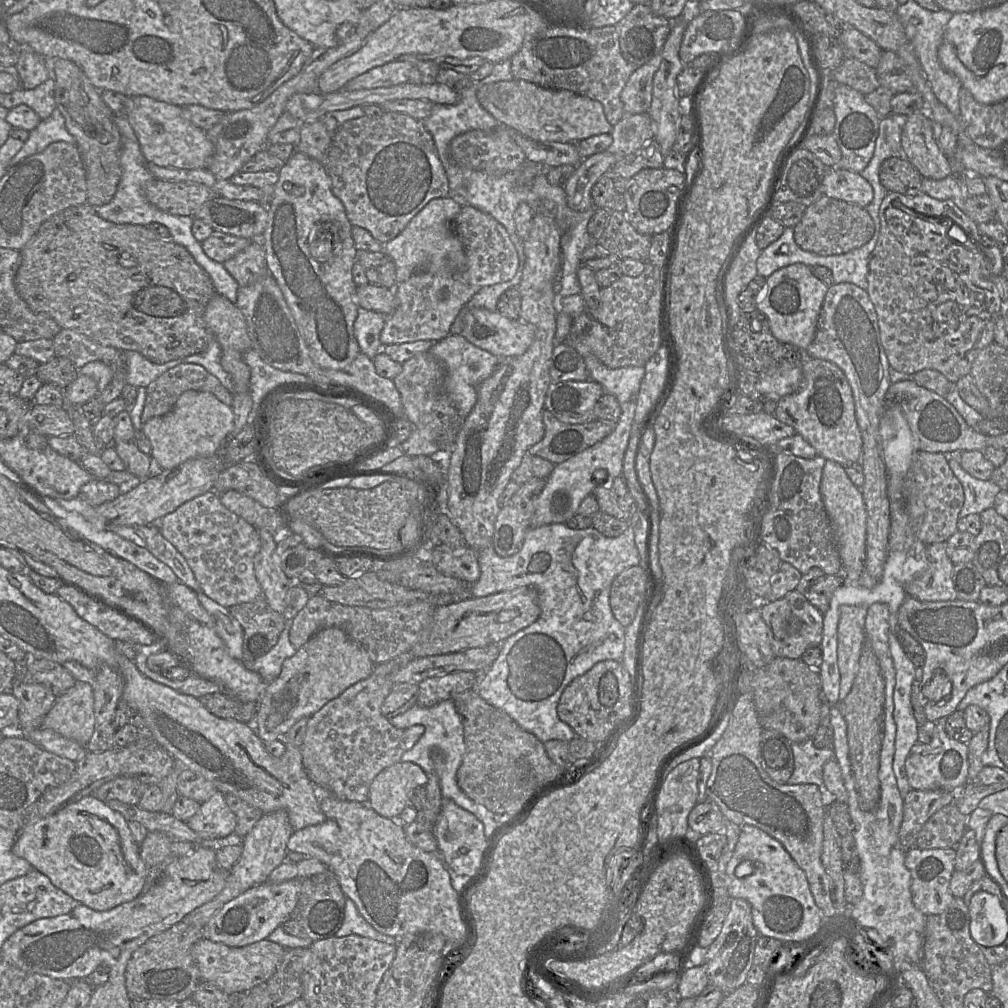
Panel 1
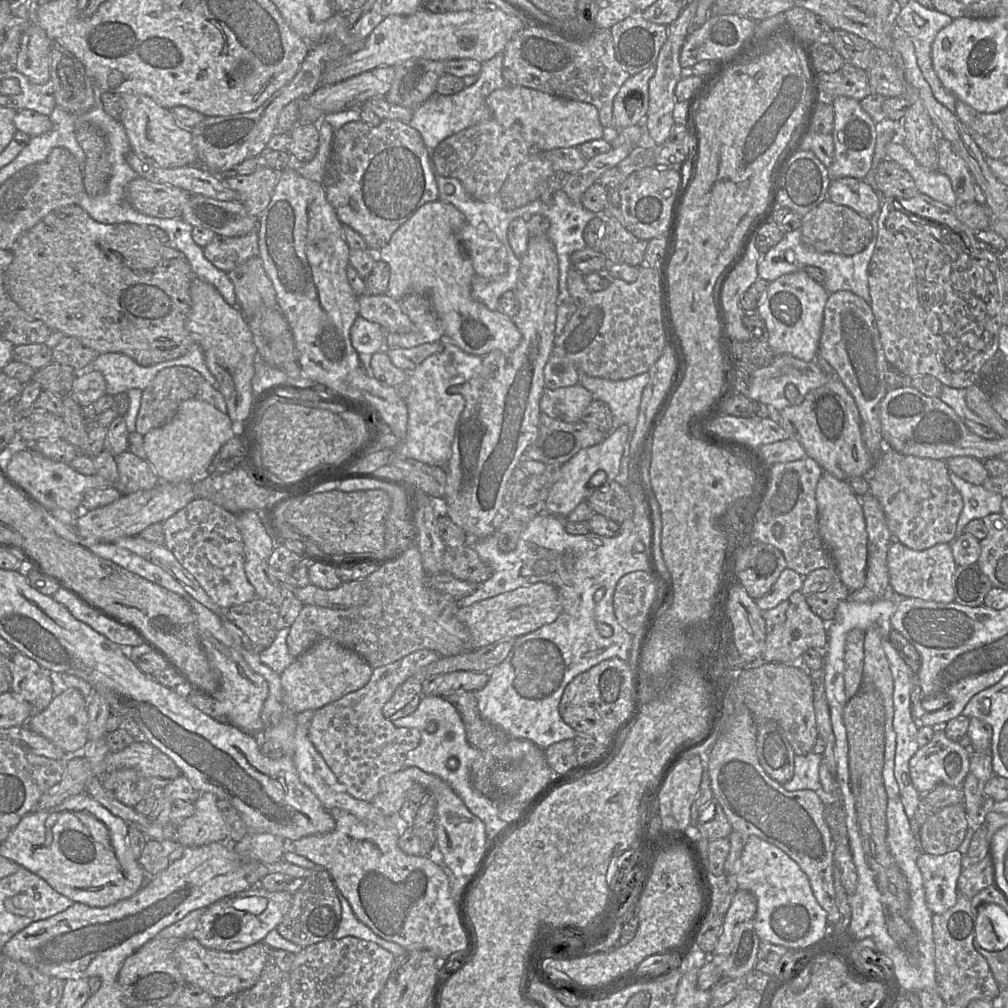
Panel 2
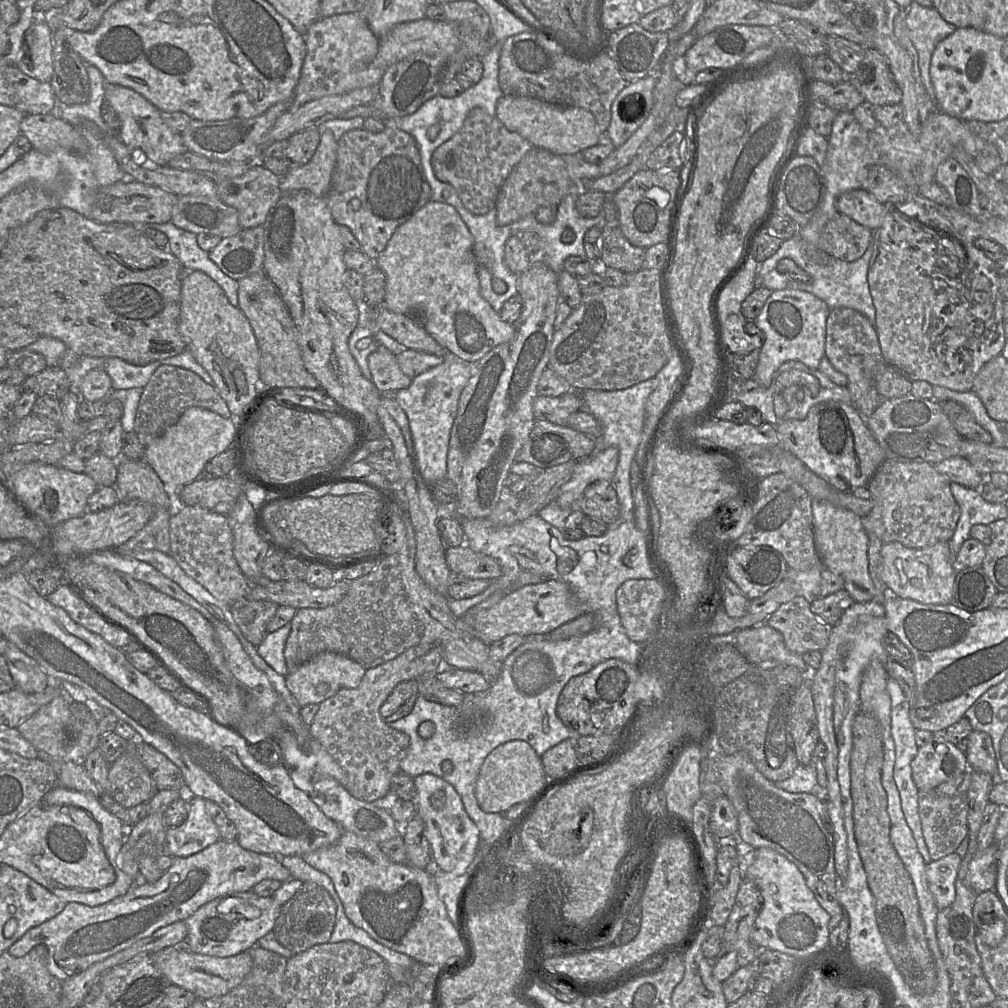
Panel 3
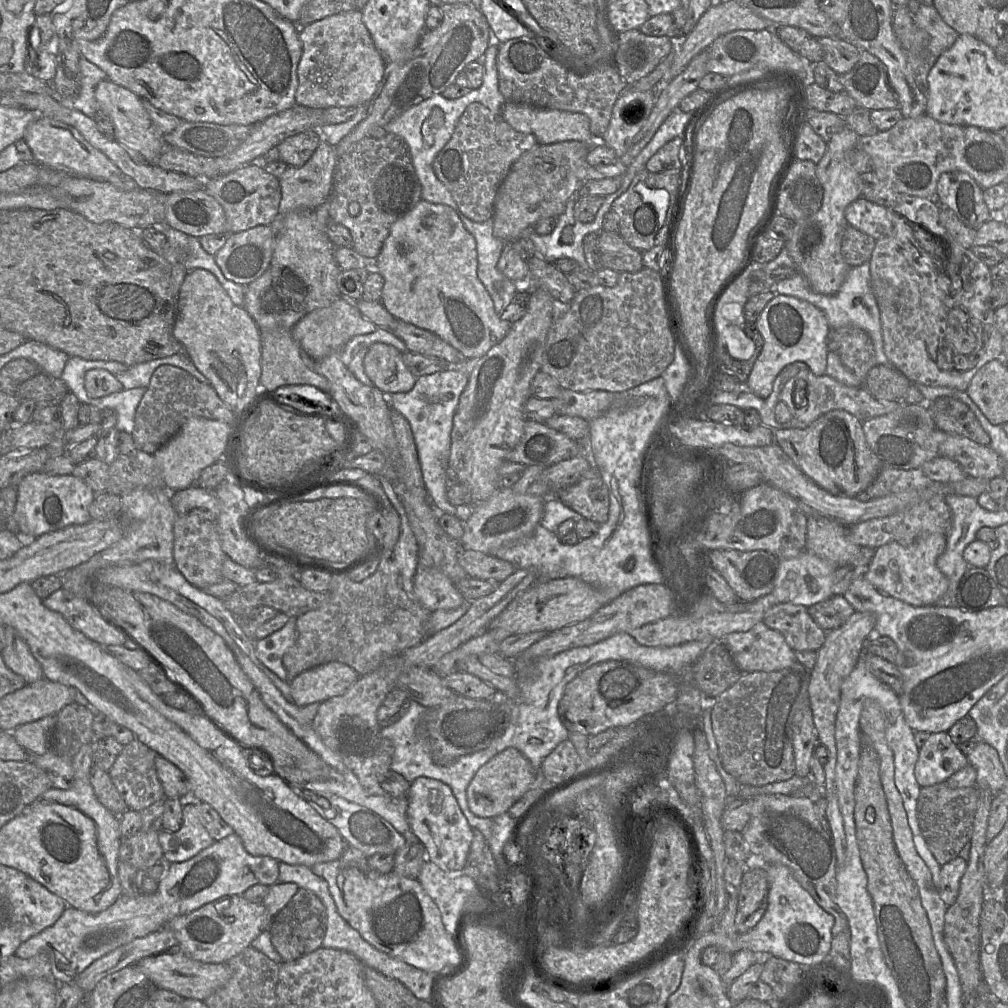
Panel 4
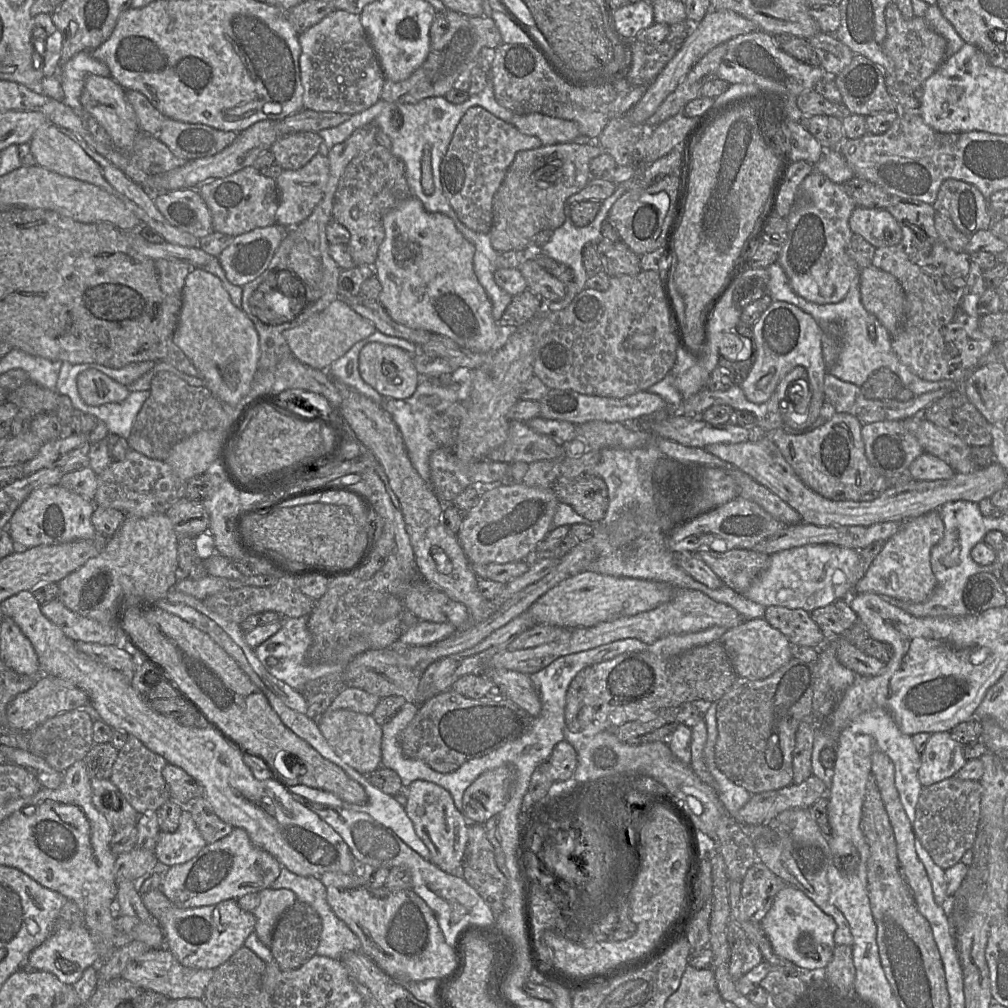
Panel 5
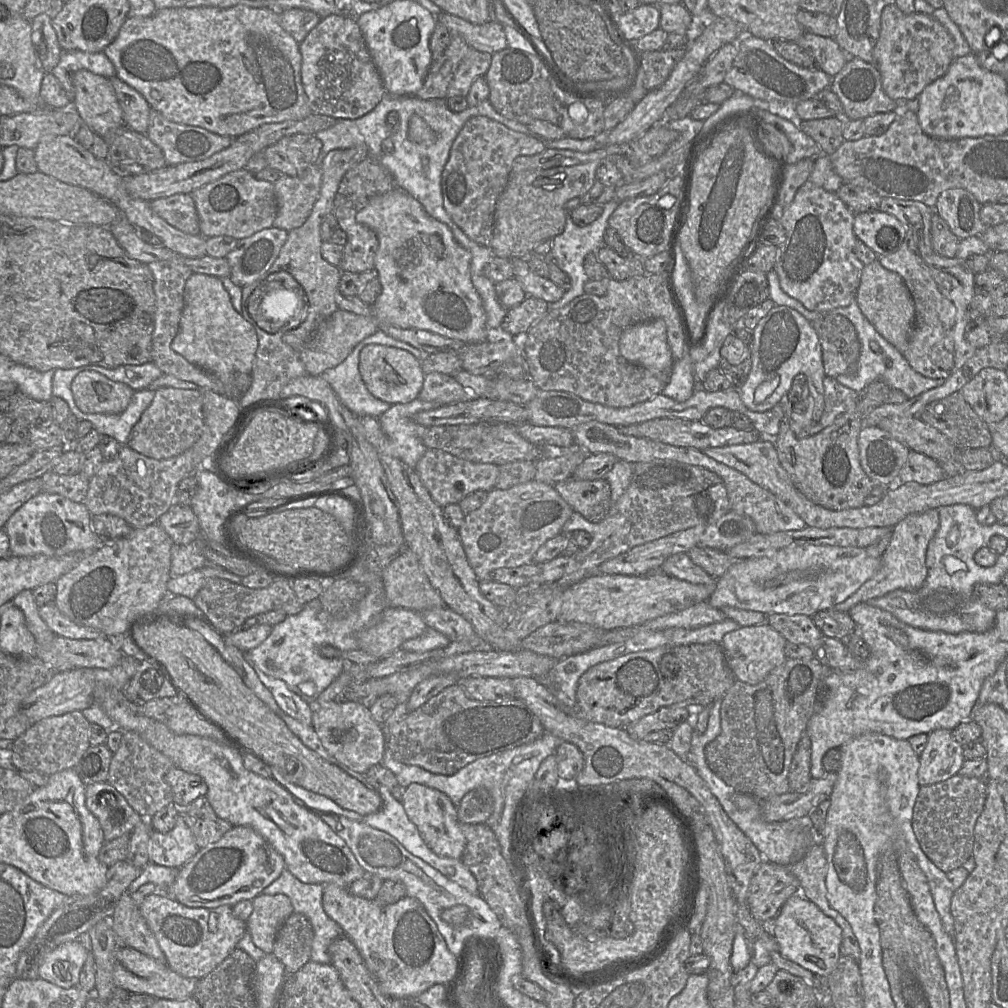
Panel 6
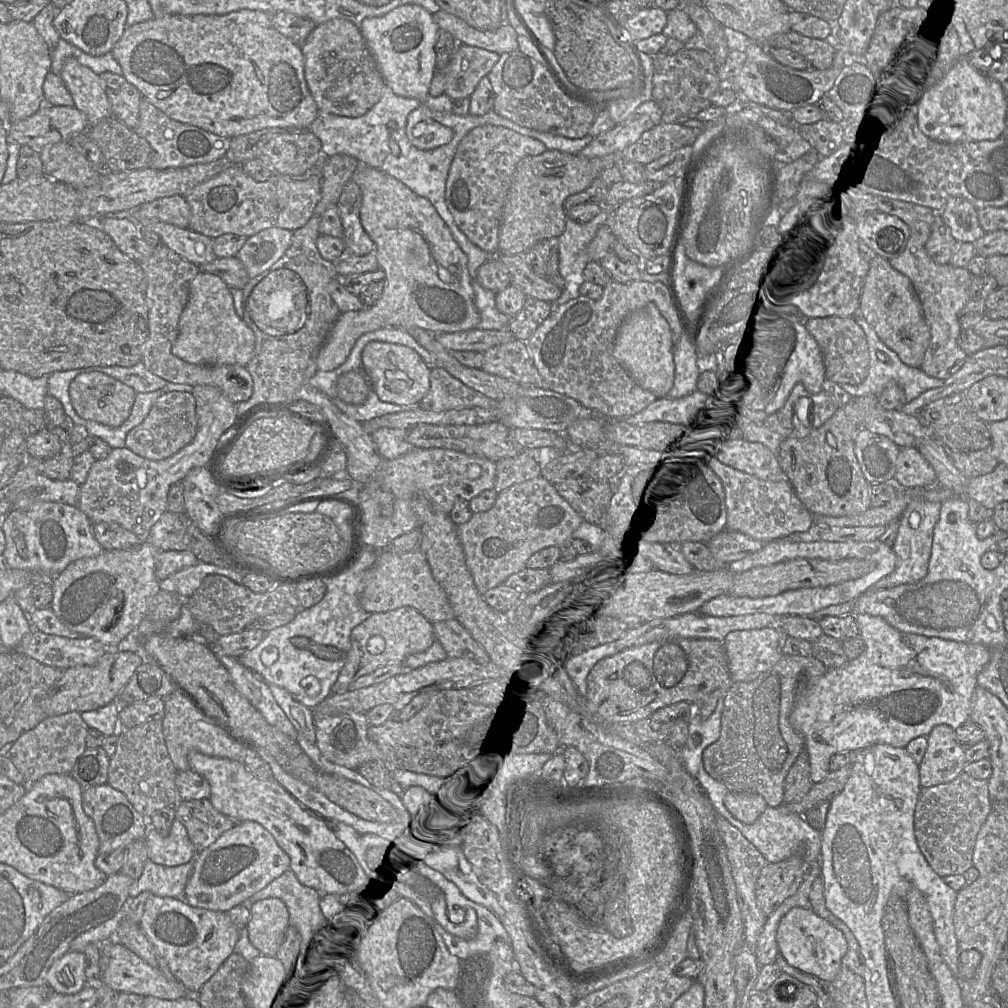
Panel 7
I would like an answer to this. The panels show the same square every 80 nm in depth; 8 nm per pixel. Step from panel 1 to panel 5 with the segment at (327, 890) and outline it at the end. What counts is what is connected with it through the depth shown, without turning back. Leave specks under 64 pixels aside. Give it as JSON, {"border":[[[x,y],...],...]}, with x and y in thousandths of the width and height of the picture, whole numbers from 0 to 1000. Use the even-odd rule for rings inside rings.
{"border":[[[294,893],[276,913],[269,943],[280,963],[293,962],[313,947],[319,914],[307,897]]]}

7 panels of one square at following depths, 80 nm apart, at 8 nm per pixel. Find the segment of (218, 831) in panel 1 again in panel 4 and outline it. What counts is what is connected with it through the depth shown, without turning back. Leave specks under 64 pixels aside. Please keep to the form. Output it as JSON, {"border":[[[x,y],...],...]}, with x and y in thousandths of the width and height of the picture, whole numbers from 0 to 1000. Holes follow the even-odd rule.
{"border":[[[190,792],[184,794],[179,822],[174,825],[159,823],[157,831],[162,843],[162,852],[168,856],[186,854],[213,835],[199,815],[196,797]]]}

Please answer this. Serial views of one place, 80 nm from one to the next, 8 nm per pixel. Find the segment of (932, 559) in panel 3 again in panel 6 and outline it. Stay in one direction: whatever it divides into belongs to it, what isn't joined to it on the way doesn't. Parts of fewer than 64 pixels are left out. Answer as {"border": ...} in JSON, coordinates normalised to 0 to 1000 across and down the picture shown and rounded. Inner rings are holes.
{"border":[[[922,505],[916,509],[904,510],[889,520],[885,525],[882,542],[874,552],[873,563],[847,589],[837,597],[828,600],[826,604],[841,608],[846,601],[861,597],[866,593],[875,592],[887,585],[907,586],[912,584],[921,568],[919,562],[920,544],[931,526],[932,520],[931,505]]]}

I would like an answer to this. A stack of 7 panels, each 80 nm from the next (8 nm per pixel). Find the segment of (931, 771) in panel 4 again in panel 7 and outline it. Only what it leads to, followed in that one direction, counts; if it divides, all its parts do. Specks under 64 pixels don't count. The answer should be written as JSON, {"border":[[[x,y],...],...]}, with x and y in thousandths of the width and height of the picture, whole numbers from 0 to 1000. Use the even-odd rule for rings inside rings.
{"border":[[[938,718],[925,723],[921,740],[912,758],[913,780],[925,781],[945,775],[959,758],[958,744],[949,734],[947,724]]]}

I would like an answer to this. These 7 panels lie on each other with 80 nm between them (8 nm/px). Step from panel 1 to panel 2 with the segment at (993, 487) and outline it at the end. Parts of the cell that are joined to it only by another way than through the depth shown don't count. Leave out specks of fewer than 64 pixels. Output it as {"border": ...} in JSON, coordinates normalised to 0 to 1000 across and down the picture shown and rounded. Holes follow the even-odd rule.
{"border":[[[941,467],[942,475],[952,489],[955,504],[951,511],[948,530],[956,529],[957,522],[966,515],[975,515],[977,512],[993,509],[994,492],[978,486],[975,481],[965,481]]]}

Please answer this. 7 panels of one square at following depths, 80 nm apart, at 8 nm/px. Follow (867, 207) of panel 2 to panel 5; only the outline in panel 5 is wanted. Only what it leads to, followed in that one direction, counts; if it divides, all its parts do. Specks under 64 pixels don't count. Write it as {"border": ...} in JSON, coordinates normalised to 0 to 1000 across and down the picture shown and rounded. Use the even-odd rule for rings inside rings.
{"border":[[[849,204],[842,216],[842,225],[868,246],[890,243],[896,235],[891,219],[879,207]]]}

